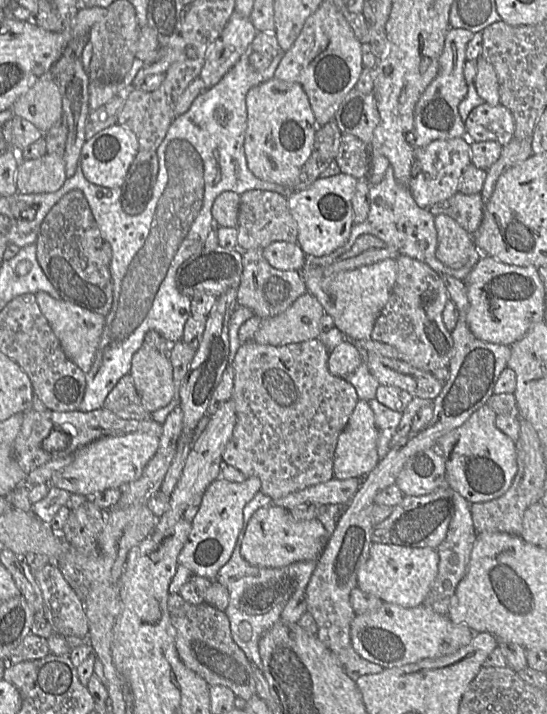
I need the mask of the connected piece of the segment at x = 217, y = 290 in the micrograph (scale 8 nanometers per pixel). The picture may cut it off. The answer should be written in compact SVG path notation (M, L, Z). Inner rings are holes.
M219 245L203 248L188 258L177 270L176 286L180 293L193 298L195 295L209 294L221 297L228 289L237 288L243 274L243 252L239 249L227 249Z

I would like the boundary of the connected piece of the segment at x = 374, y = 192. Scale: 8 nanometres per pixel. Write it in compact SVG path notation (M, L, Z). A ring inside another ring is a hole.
M389 167L380 183L370 185L368 198L370 204L368 216L363 223L355 224L352 227L346 243L328 255L308 257L307 264L319 267L332 264L340 255L350 250L357 238L364 234L371 234L380 238L388 246L396 248L400 255L407 255L426 263L443 277L450 275L465 281L467 275L481 258L482 254L476 245L468 261L459 269L452 269L436 258L437 230L434 223L435 216L430 213L428 208L421 208L416 204L409 187L396 181L391 167Z

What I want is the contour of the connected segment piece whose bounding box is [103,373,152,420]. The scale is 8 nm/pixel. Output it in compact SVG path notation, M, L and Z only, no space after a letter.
M130 373L125 374L110 391L103 408L123 419L144 420L151 418L152 414L143 406Z

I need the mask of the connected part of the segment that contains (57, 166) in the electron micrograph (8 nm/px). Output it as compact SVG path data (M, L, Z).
M45 154L37 159L20 161L16 172L16 189L21 194L51 193L67 180L61 154Z

